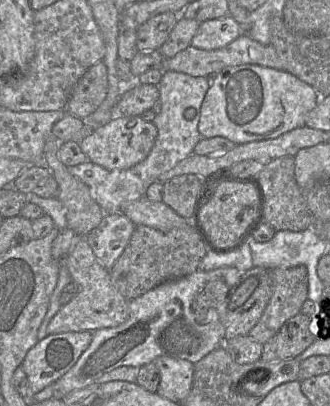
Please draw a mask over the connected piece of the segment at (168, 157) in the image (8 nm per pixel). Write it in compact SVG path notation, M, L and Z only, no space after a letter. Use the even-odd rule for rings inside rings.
M164 71L158 83L161 111L153 124L157 128L157 138L148 156L128 169L109 170L91 161L69 166L68 172L85 183L91 196L101 206L105 214L121 214L123 205L146 196L147 188L159 182L159 176L175 167L180 161L193 153L195 145L203 139L198 131L200 109L210 87L210 78L193 77L181 72ZM188 108L194 108L196 115L187 120L184 116Z

